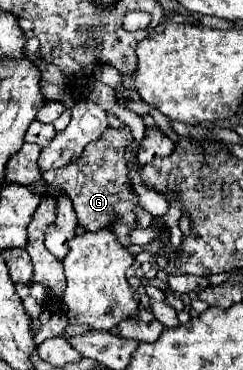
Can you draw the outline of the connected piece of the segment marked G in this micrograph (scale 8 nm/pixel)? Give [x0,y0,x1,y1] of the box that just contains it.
[43,127,137,245]

